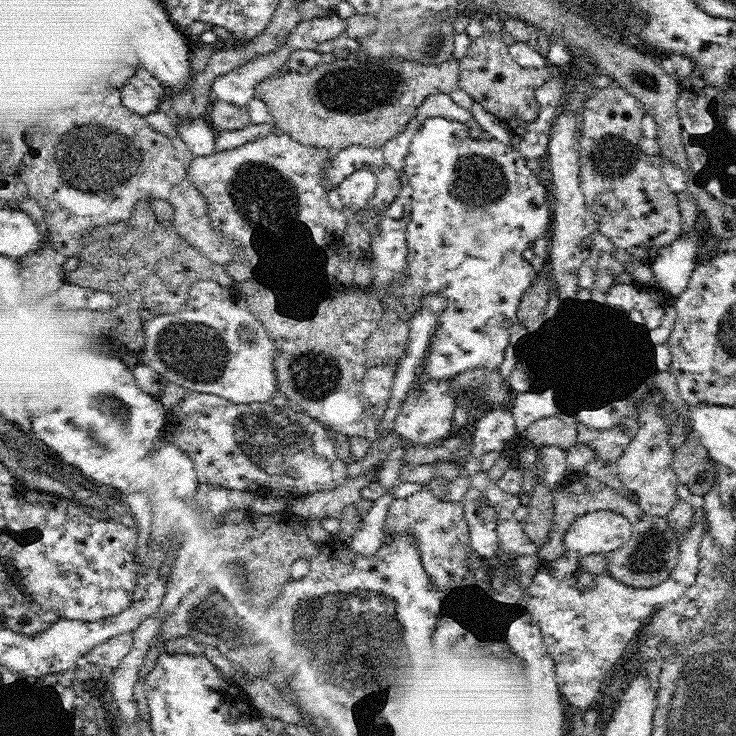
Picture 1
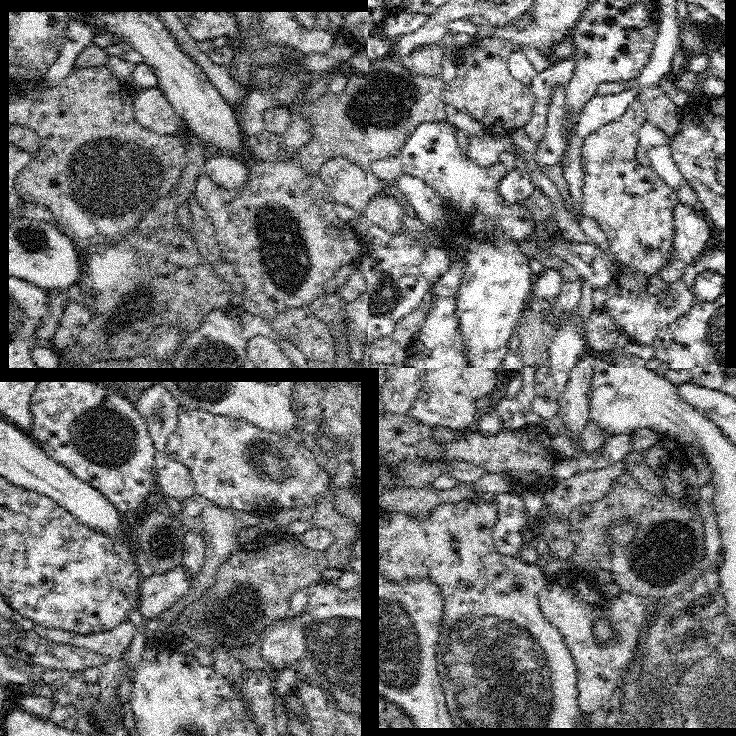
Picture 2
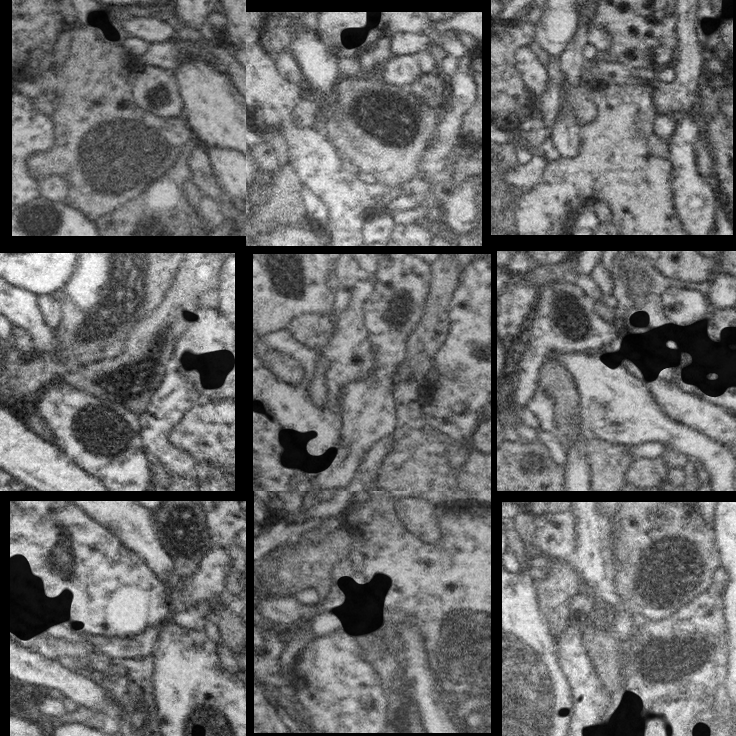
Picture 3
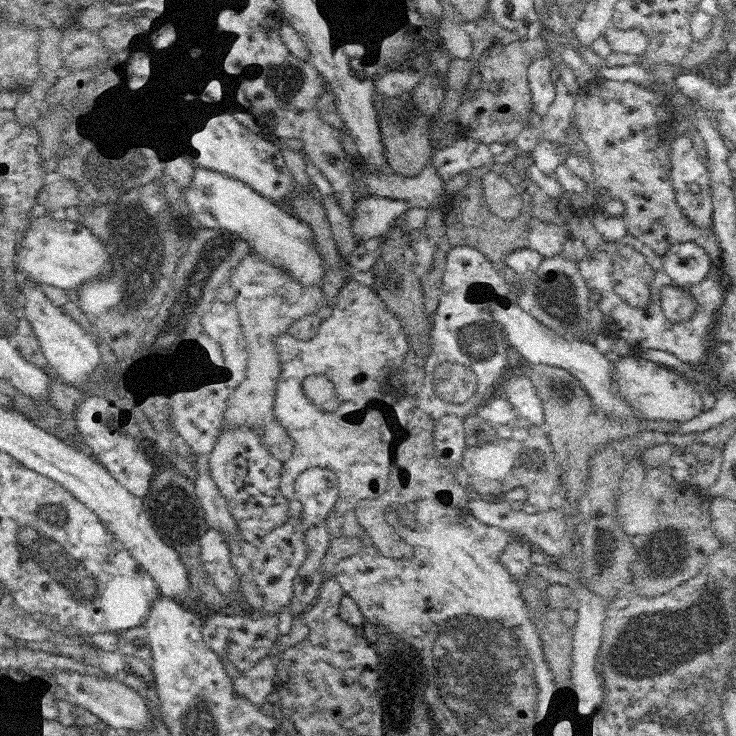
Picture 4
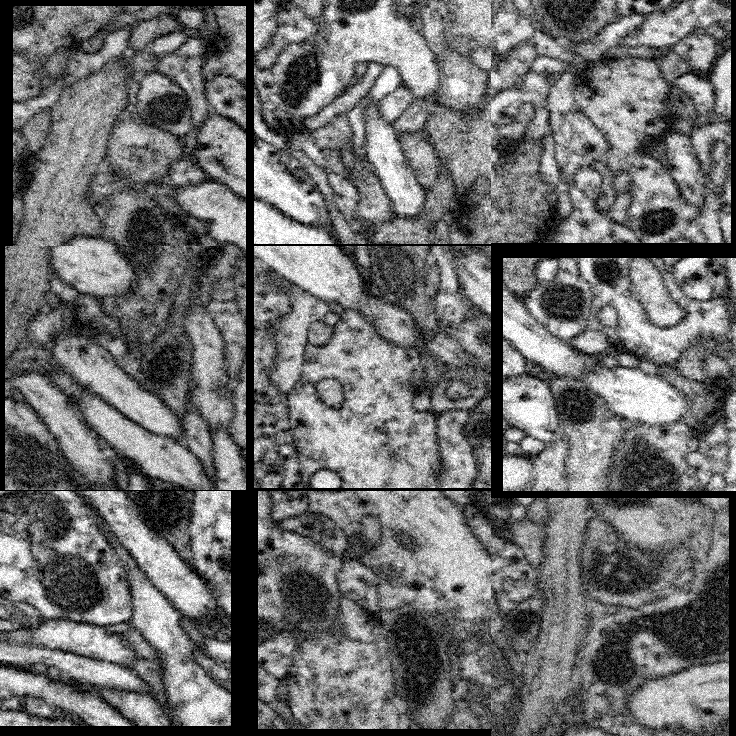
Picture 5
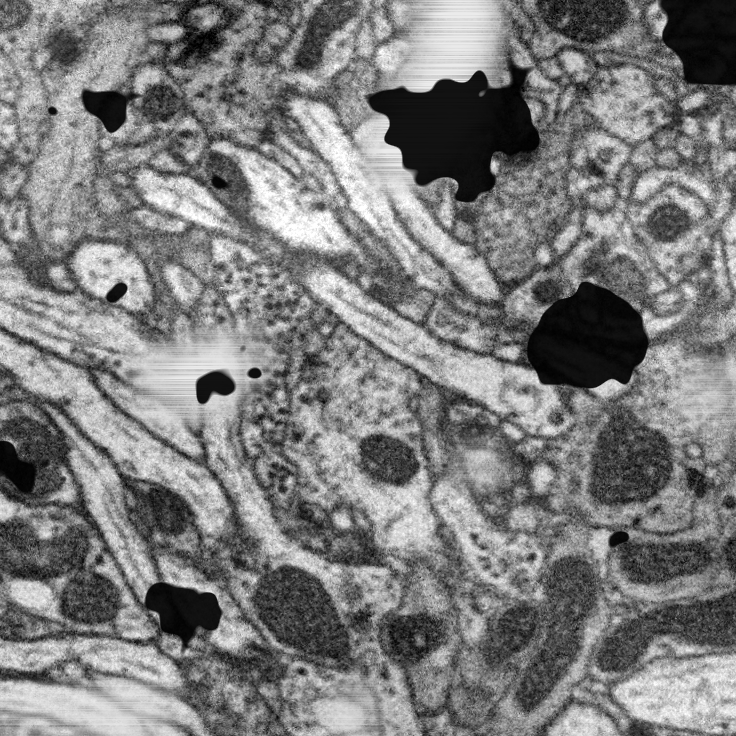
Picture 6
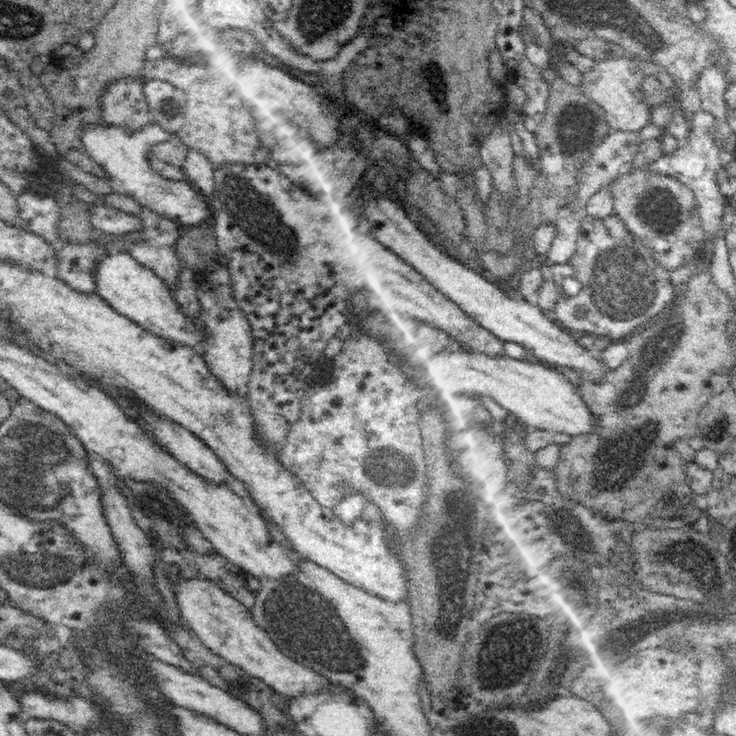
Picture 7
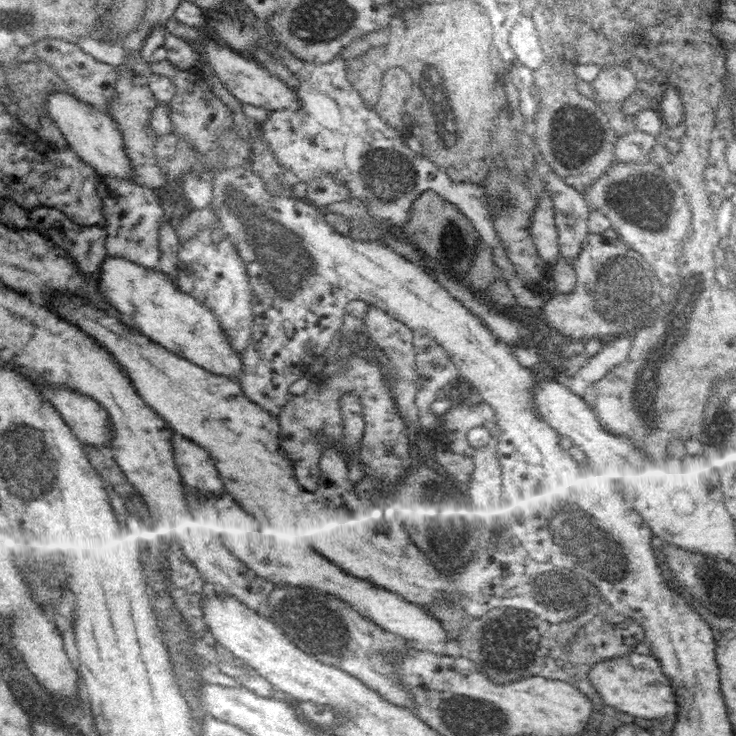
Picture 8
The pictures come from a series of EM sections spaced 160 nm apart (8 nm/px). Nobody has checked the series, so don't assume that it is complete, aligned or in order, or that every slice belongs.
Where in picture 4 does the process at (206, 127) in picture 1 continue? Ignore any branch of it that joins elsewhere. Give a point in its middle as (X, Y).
(218, 202)

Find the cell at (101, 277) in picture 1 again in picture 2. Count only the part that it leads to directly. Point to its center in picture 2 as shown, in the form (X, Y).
(125, 294)

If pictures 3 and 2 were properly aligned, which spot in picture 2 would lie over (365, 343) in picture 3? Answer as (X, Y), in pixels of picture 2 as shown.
(367, 345)

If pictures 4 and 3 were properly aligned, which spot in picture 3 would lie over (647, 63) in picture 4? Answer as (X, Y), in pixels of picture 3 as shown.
(643, 52)

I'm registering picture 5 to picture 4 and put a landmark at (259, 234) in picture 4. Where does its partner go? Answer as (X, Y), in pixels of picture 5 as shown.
(268, 232)

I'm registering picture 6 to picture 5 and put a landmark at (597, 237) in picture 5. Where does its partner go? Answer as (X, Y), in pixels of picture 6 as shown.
(603, 239)

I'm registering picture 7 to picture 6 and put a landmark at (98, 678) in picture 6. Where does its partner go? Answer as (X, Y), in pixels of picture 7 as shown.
(103, 685)

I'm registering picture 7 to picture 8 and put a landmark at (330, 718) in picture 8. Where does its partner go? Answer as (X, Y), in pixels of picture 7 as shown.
(328, 726)

